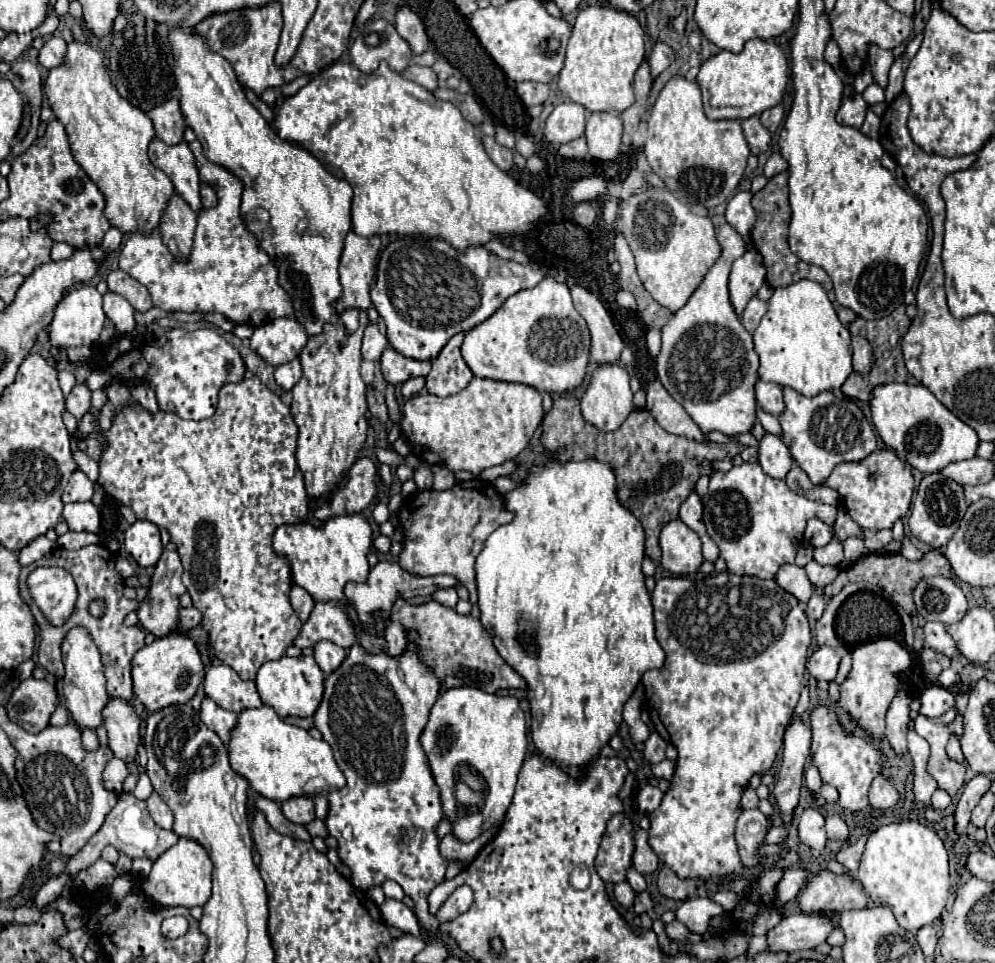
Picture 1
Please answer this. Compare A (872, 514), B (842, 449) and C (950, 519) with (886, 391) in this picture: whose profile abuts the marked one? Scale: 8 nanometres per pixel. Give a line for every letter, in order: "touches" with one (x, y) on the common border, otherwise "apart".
A: touches (900, 458)
B: touches (873, 427)
C: touches (932, 472)

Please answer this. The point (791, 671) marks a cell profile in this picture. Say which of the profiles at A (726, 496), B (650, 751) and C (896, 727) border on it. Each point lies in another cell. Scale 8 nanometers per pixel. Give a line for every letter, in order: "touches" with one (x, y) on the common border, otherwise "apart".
A: touches (749, 575)
B: touches (662, 737)
C: apart

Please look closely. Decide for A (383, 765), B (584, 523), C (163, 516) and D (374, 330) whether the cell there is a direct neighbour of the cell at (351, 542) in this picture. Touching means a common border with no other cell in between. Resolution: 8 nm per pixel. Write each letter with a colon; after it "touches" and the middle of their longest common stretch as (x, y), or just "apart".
A: touches (369, 652)
B: apart
C: touches (276, 552)
D: apart

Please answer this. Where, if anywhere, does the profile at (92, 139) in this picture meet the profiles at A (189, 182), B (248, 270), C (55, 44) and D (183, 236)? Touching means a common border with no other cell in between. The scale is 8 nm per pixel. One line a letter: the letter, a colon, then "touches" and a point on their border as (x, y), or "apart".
A: touches (160, 168)
B: touches (142, 233)
C: touches (61, 62)
D: touches (165, 210)

